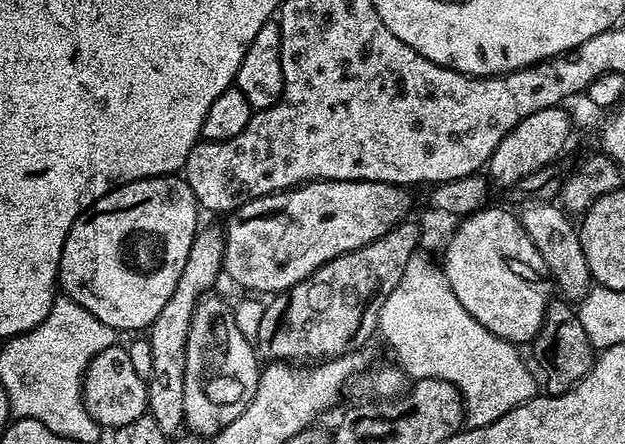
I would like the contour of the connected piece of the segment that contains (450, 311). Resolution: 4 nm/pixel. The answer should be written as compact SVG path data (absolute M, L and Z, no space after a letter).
M417 252L410 256L406 272L387 296L380 313L379 337L388 341L395 365L409 379L446 380L464 398L464 421L469 427L494 424L506 412L537 397L538 378L528 371L524 358L511 342L482 328L462 304L444 278L443 269L431 266Z

